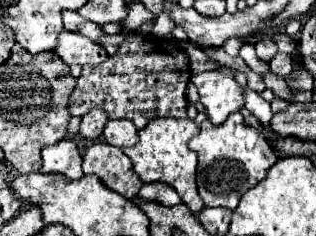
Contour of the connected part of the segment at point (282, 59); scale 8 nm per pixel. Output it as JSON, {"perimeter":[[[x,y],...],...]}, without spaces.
{"perimeter":[[[278,53],[272,61],[270,61],[270,71],[278,77],[288,77],[290,71],[292,71],[292,57],[290,55],[284,55],[284,53]]]}

